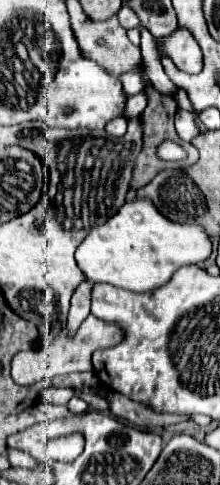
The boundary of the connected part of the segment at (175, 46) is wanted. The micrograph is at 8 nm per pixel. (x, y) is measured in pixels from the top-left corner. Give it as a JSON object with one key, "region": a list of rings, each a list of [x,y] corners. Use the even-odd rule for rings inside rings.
{"region":[[[178,27],[174,33],[166,37],[154,39],[158,55],[168,55],[172,63],[178,63],[178,69],[186,73],[200,73],[203,68],[203,55],[198,41],[194,41],[188,29]]]}

